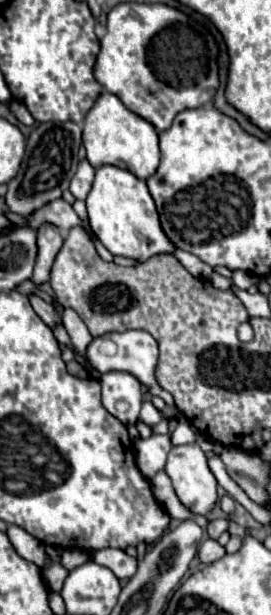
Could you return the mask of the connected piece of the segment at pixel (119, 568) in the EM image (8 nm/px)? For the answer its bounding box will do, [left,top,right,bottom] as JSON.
[91,548,137,578]

